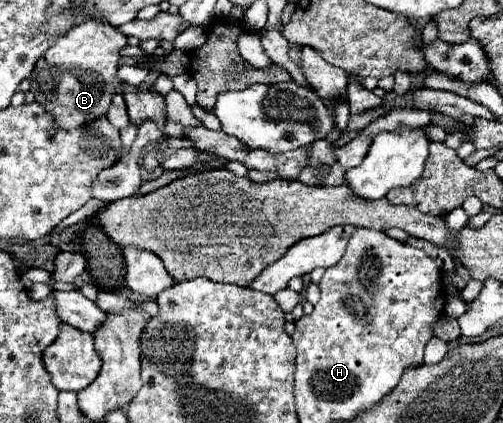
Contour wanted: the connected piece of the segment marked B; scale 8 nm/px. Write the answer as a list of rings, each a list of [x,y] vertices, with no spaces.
[[[94,17],[70,29],[56,45],[52,45],[44,57],[36,63],[30,79],[30,91],[36,101],[54,115],[62,129],[72,129],[96,121],[108,113],[112,95],[122,93],[120,79],[116,75],[120,61],[120,47],[126,45],[126,35],[118,27],[96,21]]]

